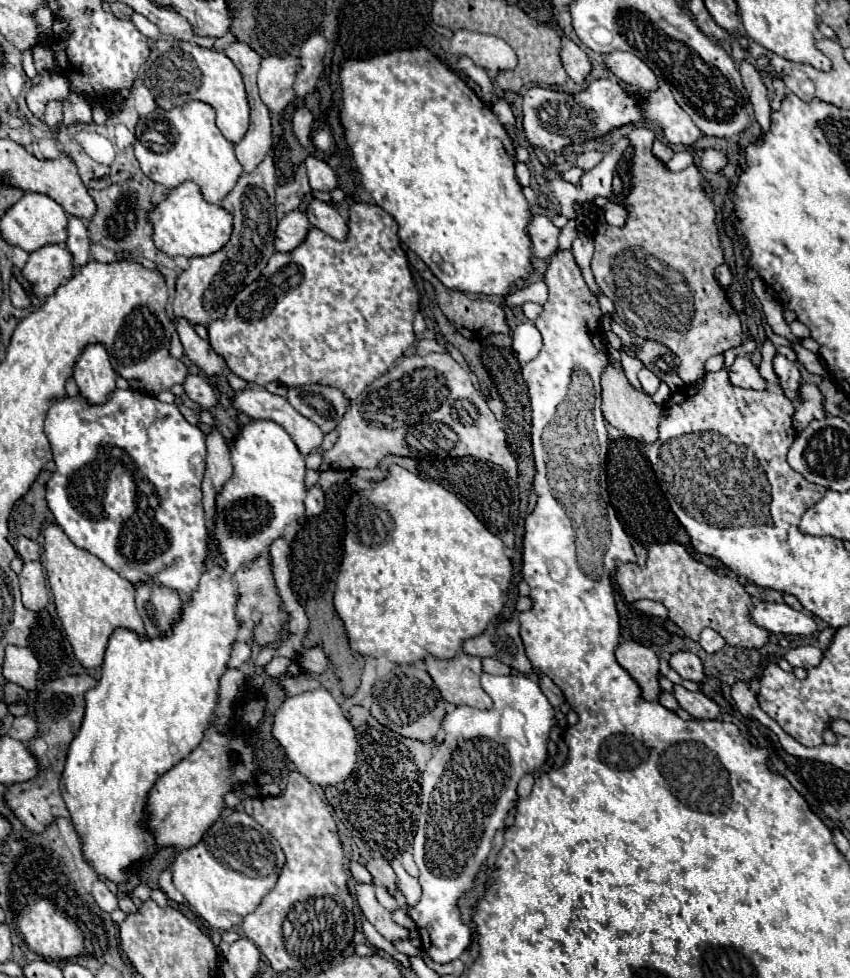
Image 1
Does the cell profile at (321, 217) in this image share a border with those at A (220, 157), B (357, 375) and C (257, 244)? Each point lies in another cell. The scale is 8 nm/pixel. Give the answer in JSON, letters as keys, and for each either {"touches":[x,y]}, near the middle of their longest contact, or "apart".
{"A":"apart","B":{"touches":[332,236]},"C":"apart"}

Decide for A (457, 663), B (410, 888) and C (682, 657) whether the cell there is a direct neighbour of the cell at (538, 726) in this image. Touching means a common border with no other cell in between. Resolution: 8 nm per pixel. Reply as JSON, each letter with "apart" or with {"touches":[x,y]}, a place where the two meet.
{"A":{"touches":[486,694]},"B":{"touches":[420,895]},"C":"apart"}

